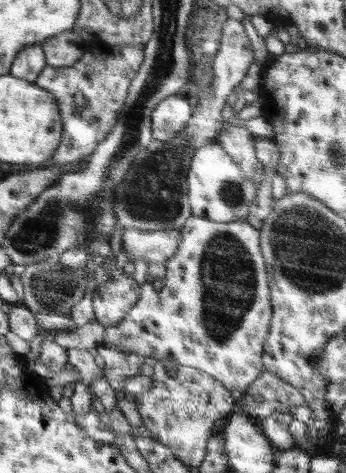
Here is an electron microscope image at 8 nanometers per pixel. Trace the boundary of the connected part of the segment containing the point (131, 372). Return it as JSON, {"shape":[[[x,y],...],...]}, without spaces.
{"shape":[[[104,341],[96,348],[97,355],[101,354],[101,358],[105,361],[102,372],[110,387],[120,392],[122,396],[131,395],[124,389],[126,380],[140,374],[139,369],[144,364],[144,357],[135,353],[125,354],[115,348],[107,348]]]}

